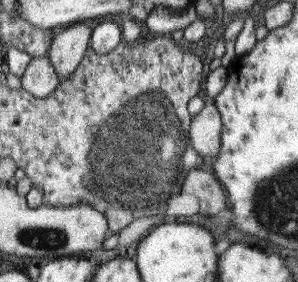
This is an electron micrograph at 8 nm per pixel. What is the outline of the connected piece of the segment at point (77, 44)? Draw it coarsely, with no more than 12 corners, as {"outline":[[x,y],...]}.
{"outline":[[76,23],[53,37],[59,83],[76,71],[93,29]]}

